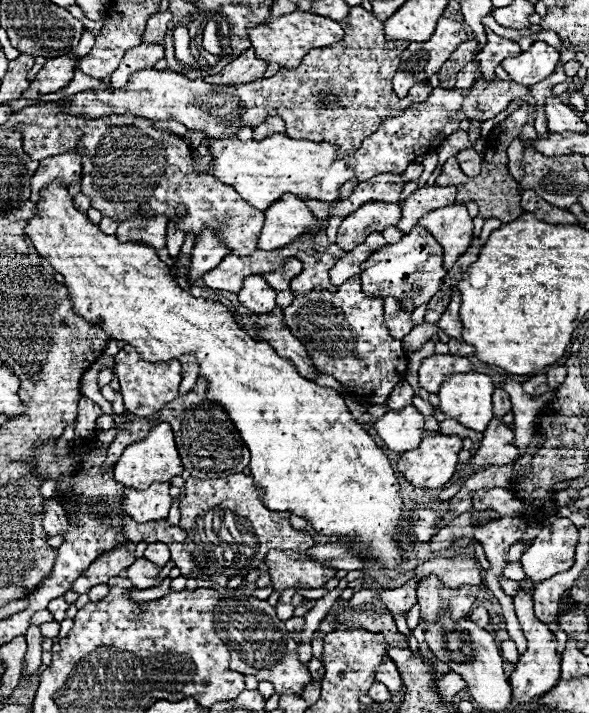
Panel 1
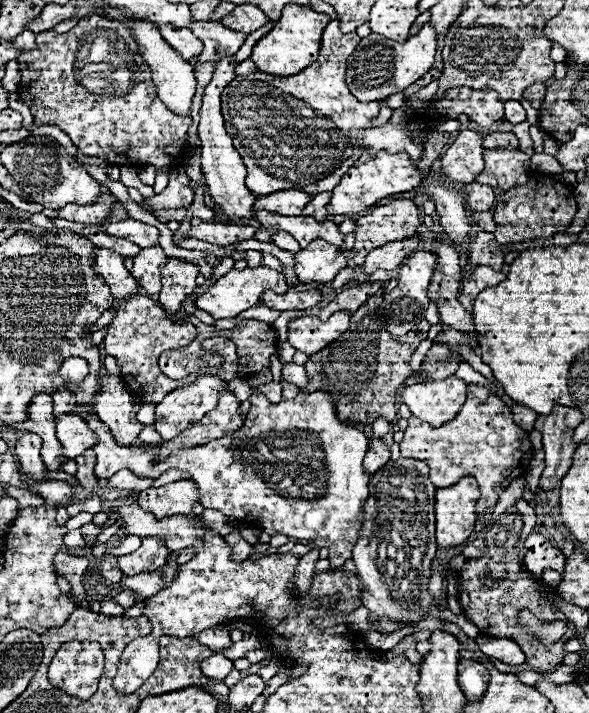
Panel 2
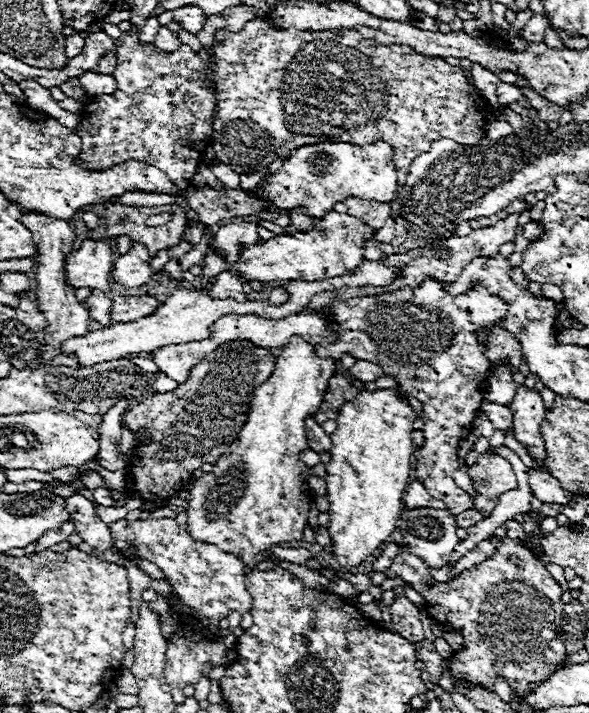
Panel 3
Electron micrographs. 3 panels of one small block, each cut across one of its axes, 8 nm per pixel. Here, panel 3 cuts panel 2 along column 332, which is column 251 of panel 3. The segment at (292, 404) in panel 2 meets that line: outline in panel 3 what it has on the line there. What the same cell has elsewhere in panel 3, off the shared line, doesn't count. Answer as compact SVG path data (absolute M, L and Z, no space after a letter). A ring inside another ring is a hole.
M292 338L292 342L282 350L276 358L276 370L268 382L256 386L248 422L236 442L220 456L214 464L212 472L206 472L202 478L194 480L190 490L192 500L186 508L188 512L188 534L194 540L214 544L220 550L234 554L244 562L244 566L254 566L262 560L272 560L272 556L264 556L266 550L272 546L302 540L304 524L308 522L308 504L314 498L314 492L308 486L310 468L300 460L300 452L308 448L306 432L304 432L304 418L312 416L324 400L324 392L328 388L328 378L334 374L336 366L330 358L320 358L312 344Z

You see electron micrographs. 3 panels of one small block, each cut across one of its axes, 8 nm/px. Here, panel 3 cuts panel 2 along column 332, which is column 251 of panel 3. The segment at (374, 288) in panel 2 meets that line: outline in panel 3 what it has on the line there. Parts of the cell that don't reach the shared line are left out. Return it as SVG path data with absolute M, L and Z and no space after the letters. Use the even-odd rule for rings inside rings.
M362 258L362 262L356 266L354 272L346 272L342 276L324 278L324 280L316 280L316 282L288 280L284 284L284 290L290 294L290 298L278 306L272 306L270 302L258 302L258 300L246 300L246 302L236 302L234 298L214 300L214 298L208 298L206 294L178 288L154 314L138 318L138 320L128 322L128 324L110 324L108 328L88 332L86 336L76 336L76 338L64 342L66 346L62 348L62 352L64 354L76 354L80 358L80 364L84 368L88 368L88 366L94 366L94 364L104 362L104 360L120 360L120 358L136 356L140 352L154 352L154 350L170 346L170 344L206 340L210 336L210 326L216 322L216 318L222 318L226 314L268 314L270 318L282 318L282 316L296 314L302 308L306 308L310 304L312 296L318 292L338 290L342 286L354 286L354 288L358 288L358 286L388 286L390 282L396 280L398 274L400 274L400 270L394 266L386 266L380 260Z

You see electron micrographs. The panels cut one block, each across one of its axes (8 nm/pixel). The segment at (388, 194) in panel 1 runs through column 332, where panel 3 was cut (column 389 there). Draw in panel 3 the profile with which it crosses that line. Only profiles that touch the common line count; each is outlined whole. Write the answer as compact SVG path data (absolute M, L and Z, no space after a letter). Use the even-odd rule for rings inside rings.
M346 198L334 206L334 212L350 214L374 228L382 228L392 214L388 202L374 202L374 200L362 200L362 198Z

